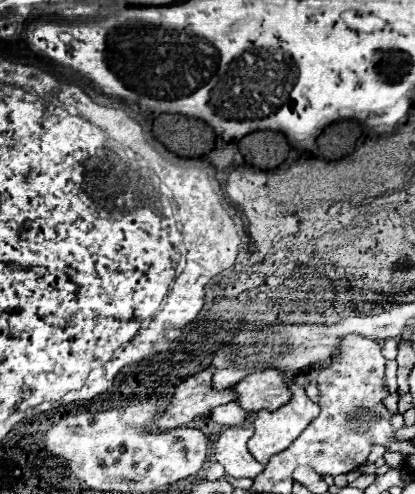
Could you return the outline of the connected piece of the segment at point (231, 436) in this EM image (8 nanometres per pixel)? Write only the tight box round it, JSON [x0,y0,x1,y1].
[214,424,264,478]

